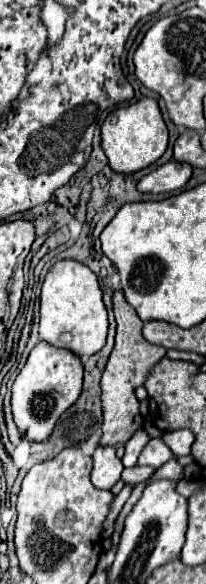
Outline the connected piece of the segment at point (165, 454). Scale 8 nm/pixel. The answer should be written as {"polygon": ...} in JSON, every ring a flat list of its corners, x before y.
{"polygon":[[155,438,155,440,149,440,147,446,143,448,143,452,141,452,141,456,139,456,139,464,159,468,159,466,163,466,167,460,171,460,171,458,173,458,173,452,163,444,161,438]]}

